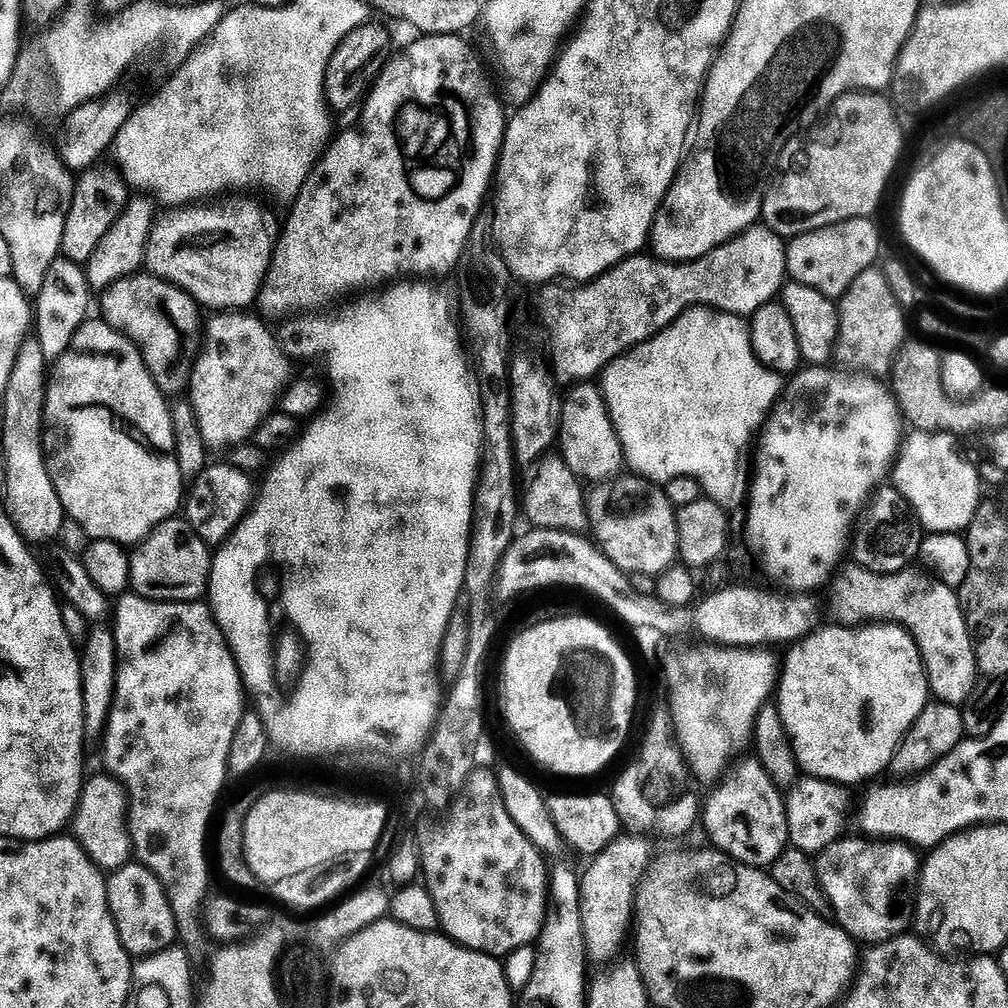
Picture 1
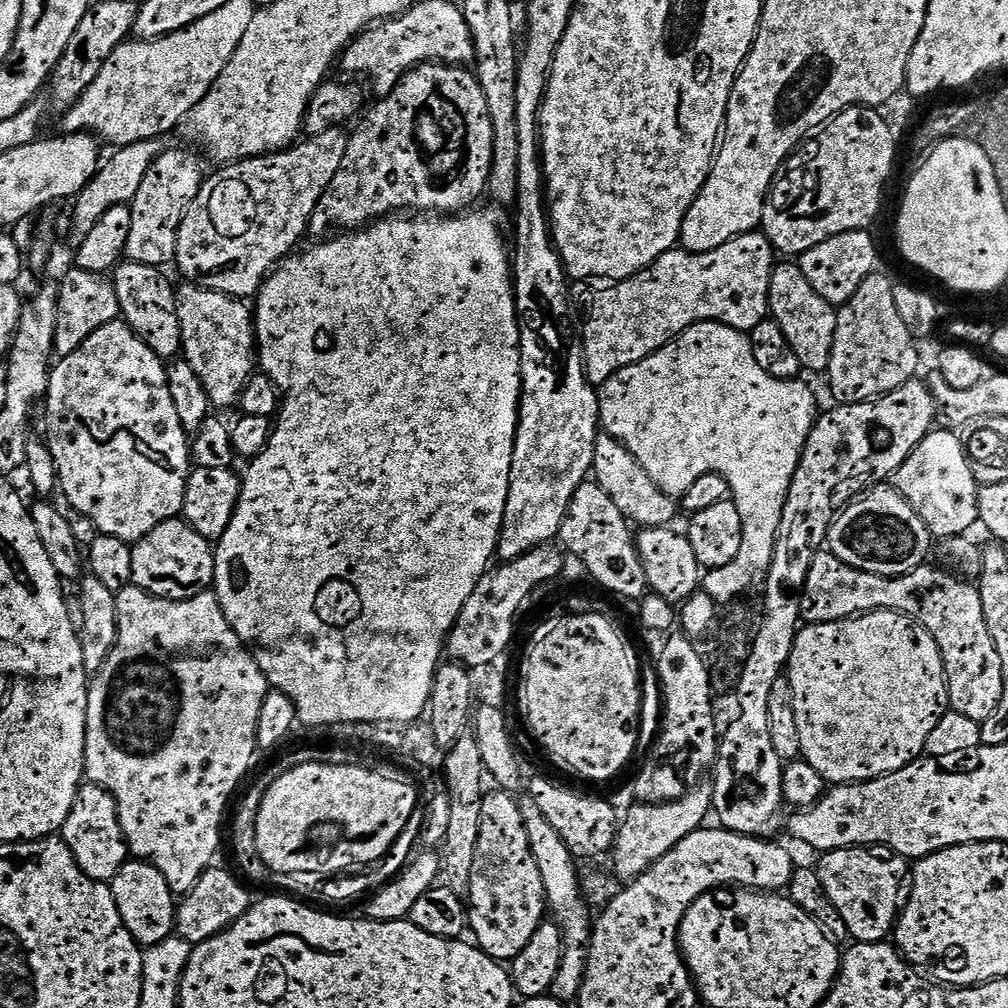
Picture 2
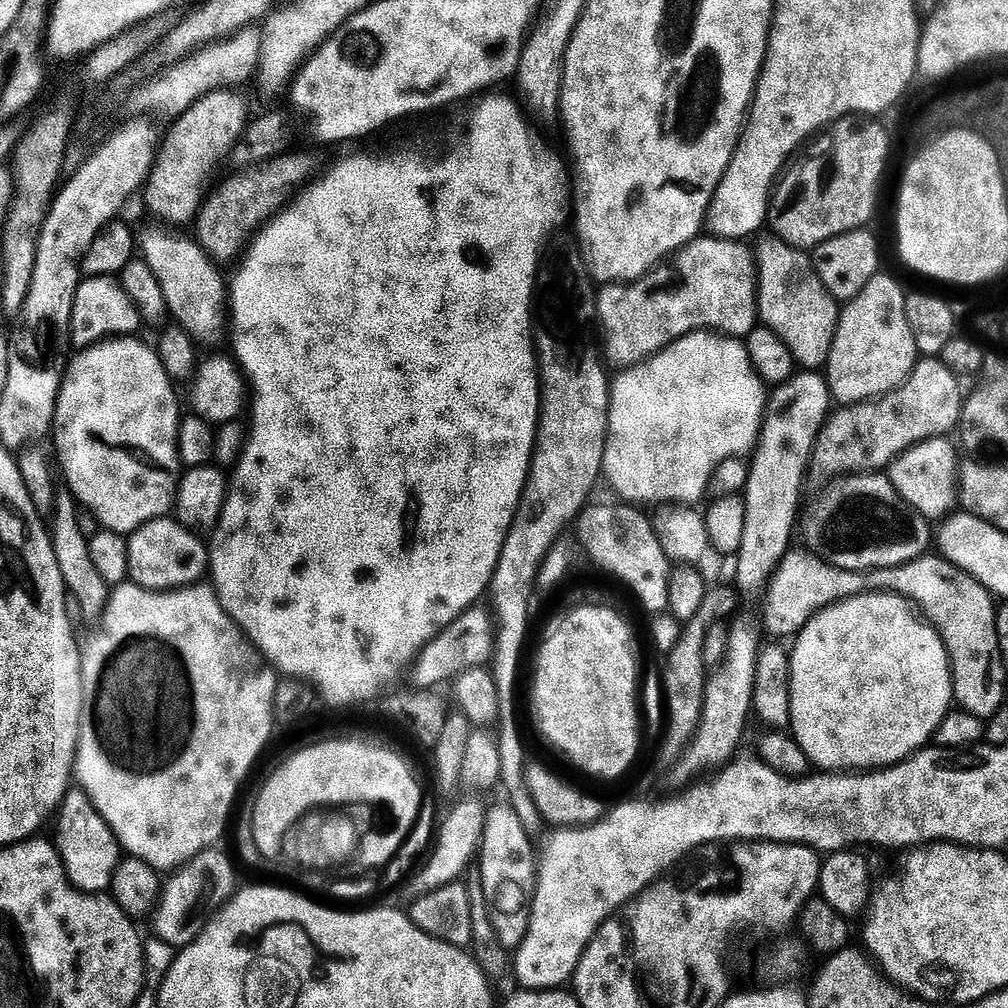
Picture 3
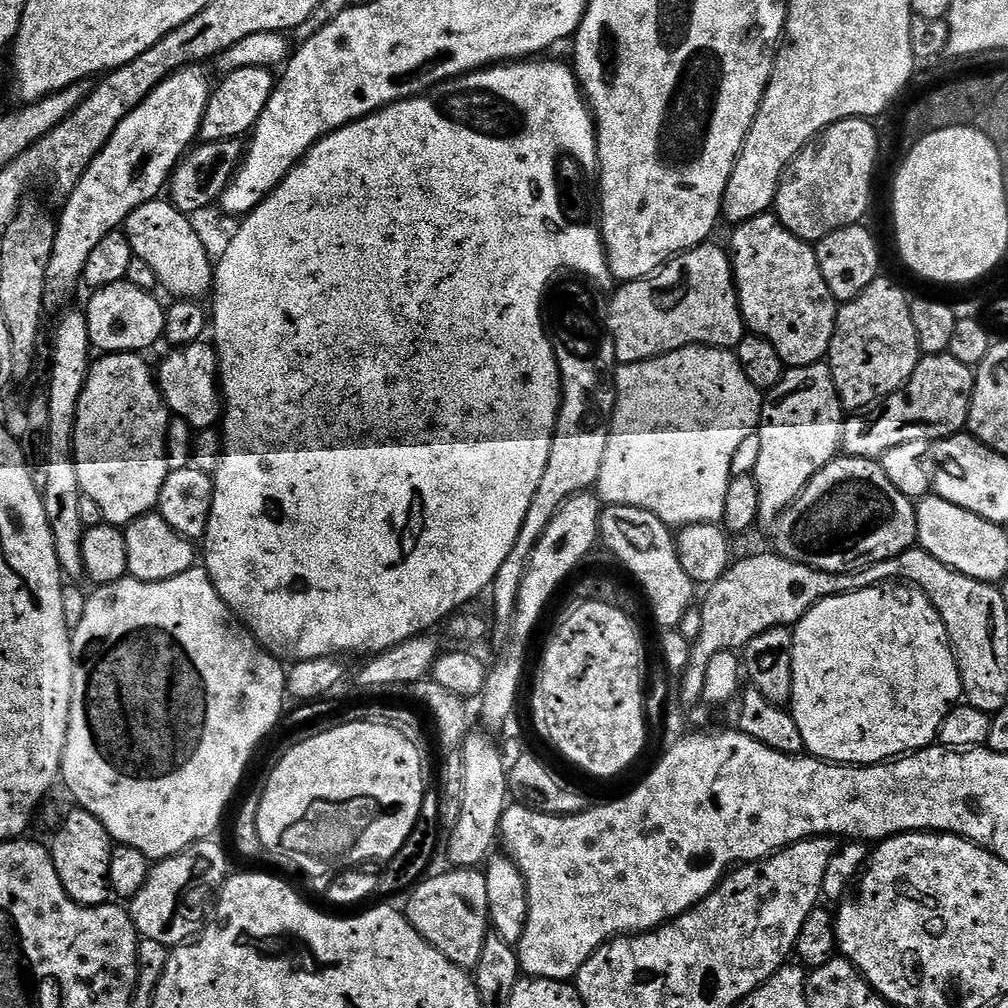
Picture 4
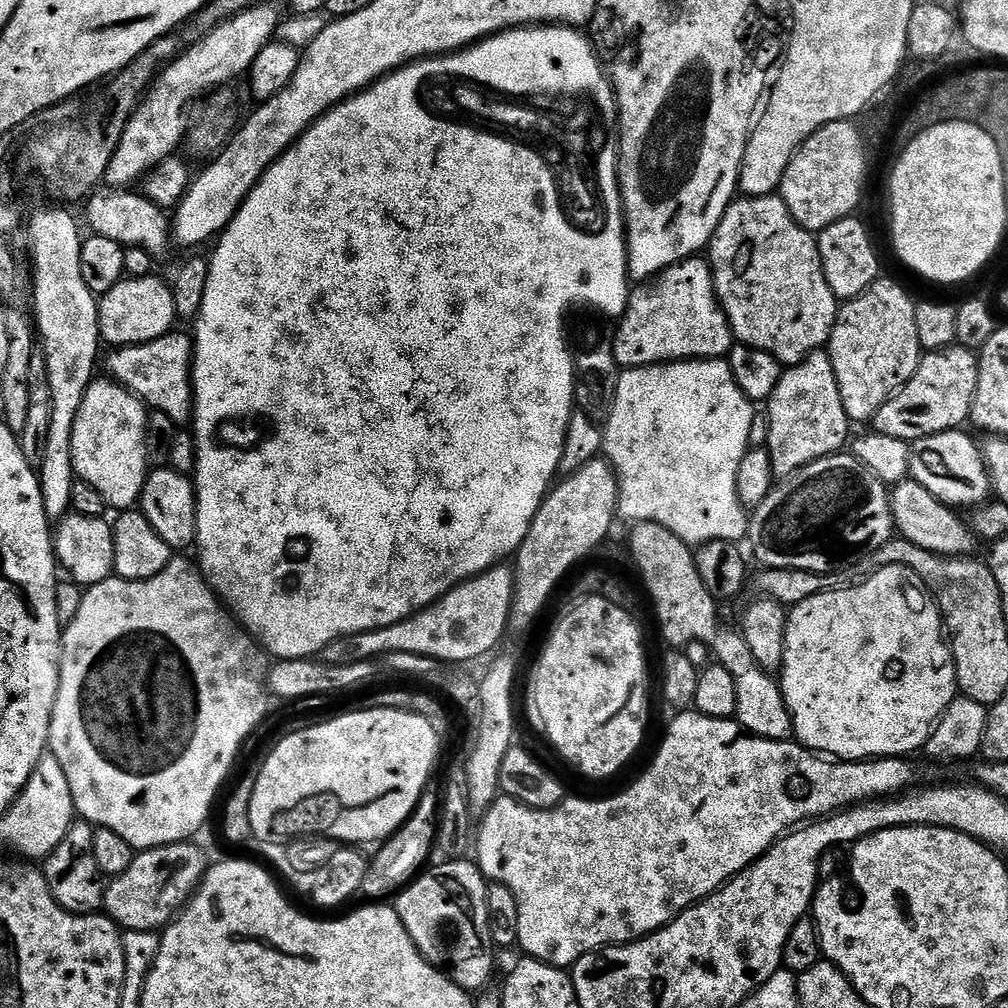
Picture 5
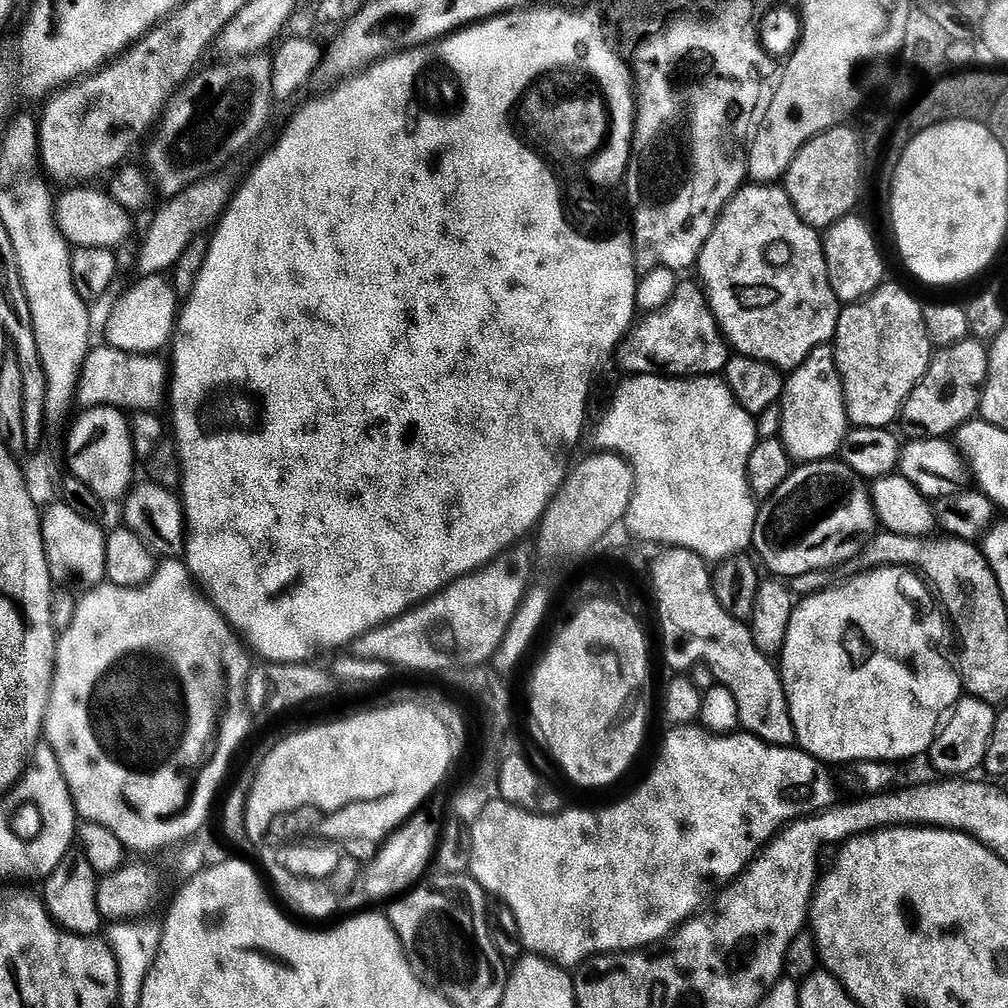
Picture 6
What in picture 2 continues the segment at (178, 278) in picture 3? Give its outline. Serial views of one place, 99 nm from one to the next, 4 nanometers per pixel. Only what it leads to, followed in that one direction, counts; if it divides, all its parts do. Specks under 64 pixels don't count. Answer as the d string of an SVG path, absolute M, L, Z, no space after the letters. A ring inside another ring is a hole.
M192 282L184 286L179 289L176 302L182 358L198 376L213 409L228 408L231 404L233 407L248 385L248 377L258 368L253 313L243 299L212 292Z

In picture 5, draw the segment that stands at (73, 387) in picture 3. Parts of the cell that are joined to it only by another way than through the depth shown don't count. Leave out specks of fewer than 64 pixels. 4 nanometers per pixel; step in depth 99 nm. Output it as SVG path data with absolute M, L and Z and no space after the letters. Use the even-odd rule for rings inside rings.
M111 378L93 379L88 385L82 406L74 422L72 435L72 467L75 475L80 476L115 510L132 510L137 507L144 483L150 471L150 457L145 444L148 440L149 409L143 400L138 399L133 392L117 384Z

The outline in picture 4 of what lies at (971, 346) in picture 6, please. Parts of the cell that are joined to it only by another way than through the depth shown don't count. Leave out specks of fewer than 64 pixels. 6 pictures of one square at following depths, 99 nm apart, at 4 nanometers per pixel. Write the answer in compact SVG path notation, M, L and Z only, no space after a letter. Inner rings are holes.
M947 354L924 356L904 387L885 396L879 404L845 419L840 443L843 455L880 460L894 450L894 446L910 442L935 442L958 435L968 426L975 381L973 369L958 362L958 358Z

